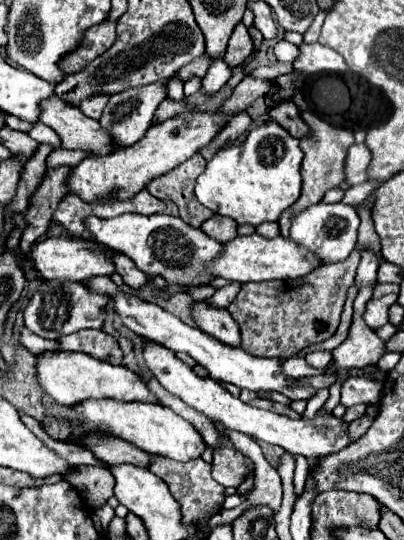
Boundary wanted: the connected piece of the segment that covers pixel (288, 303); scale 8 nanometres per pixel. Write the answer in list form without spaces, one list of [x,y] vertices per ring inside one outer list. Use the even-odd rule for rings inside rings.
[[[354,249],[344,261],[320,265],[308,277],[268,283],[242,285],[236,299],[226,307],[240,325],[242,347],[256,357],[274,357],[286,361],[302,349],[332,337],[340,325],[346,291],[354,283],[360,251]]]

